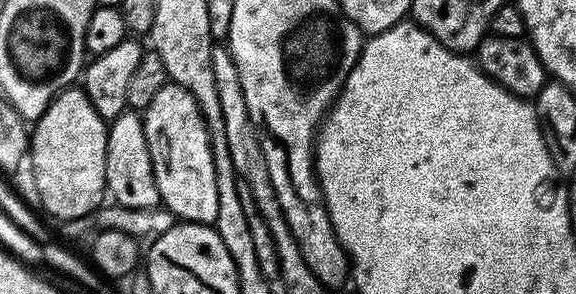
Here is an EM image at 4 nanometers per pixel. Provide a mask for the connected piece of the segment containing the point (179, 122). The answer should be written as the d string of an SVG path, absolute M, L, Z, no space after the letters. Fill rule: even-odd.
M167 81L164 89L152 97L152 105L146 107L142 124L152 153L161 206L179 220L214 225L217 221L216 165L212 161L210 134L196 105L196 97L178 83Z

